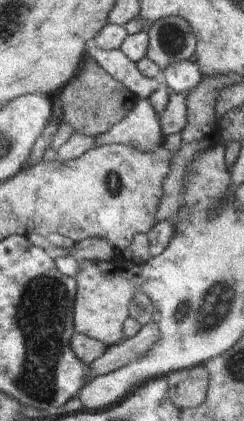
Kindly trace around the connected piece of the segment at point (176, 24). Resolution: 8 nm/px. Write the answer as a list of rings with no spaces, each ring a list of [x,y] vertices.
[[[166,17],[155,20],[147,33],[147,57],[161,70],[179,60],[189,59],[195,53],[196,37],[183,18]]]

